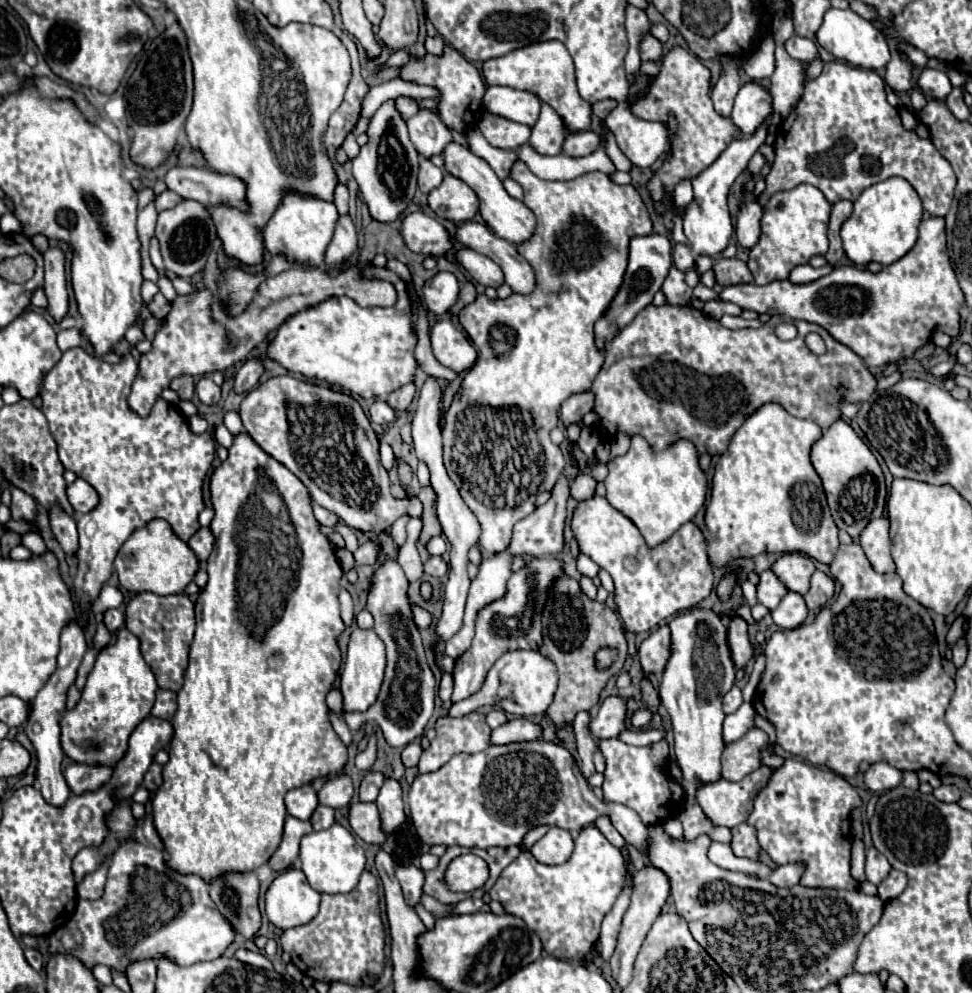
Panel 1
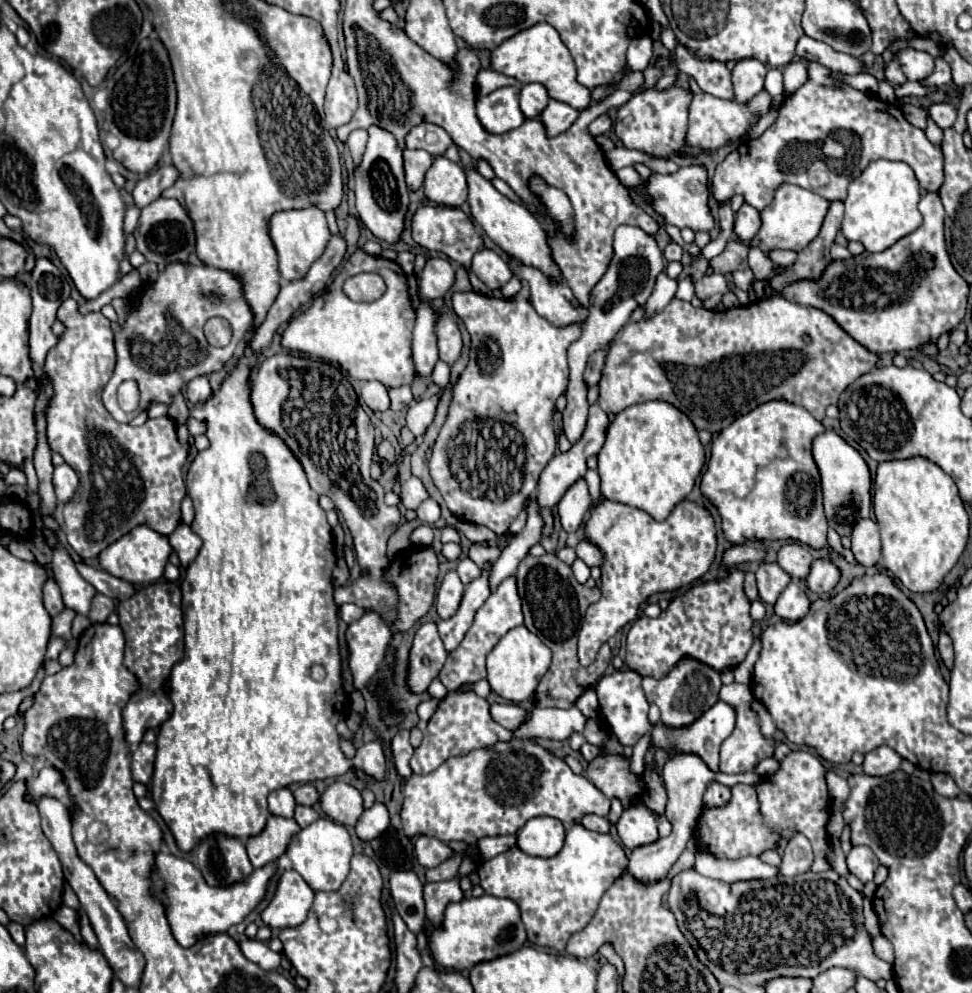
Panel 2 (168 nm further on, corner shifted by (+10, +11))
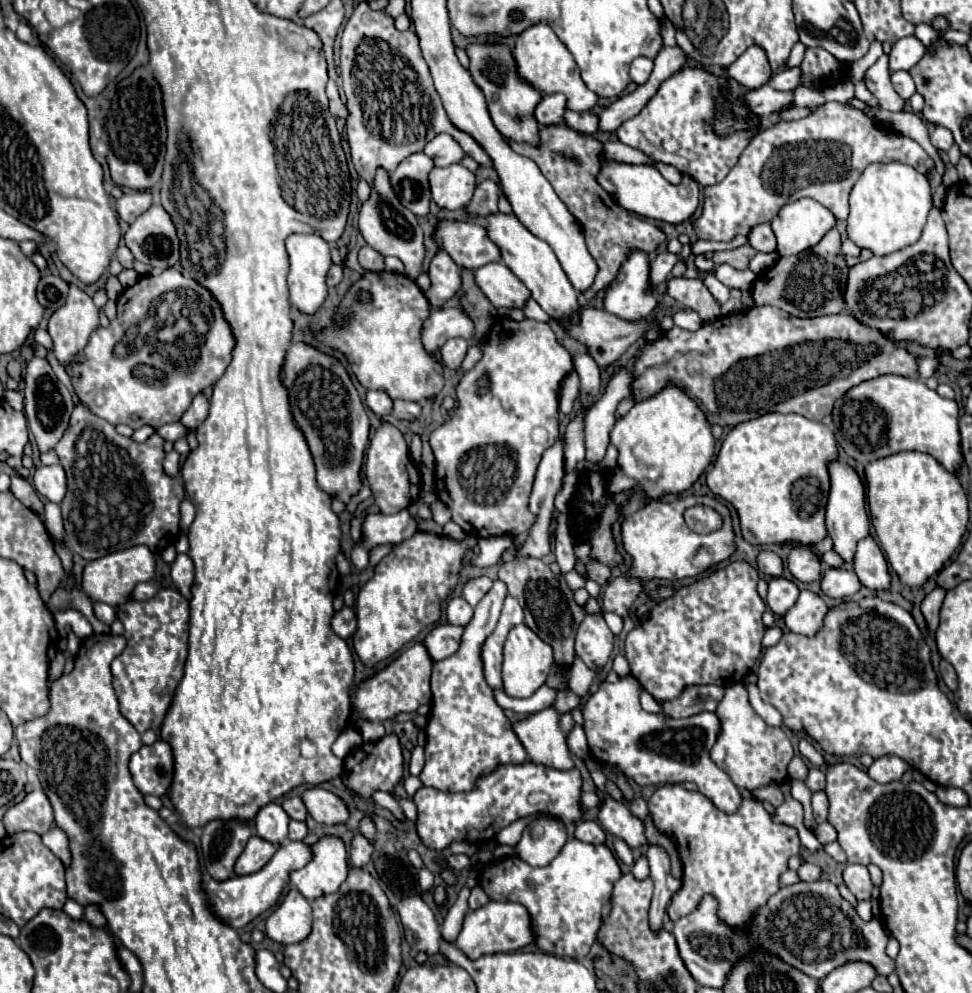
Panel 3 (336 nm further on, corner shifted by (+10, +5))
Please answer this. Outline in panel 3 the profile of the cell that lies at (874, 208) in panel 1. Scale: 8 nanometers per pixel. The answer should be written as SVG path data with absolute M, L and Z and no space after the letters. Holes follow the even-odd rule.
M893 161L893 163L871 163L863 171L859 181L855 183L851 197L849 197L849 205L851 205L851 213L847 217L849 239L855 245L859 245L861 249L869 249L873 255L879 255L879 257L891 255L891 253L895 253L907 245L913 245L921 237L921 229L925 225L927 213L933 207L929 179L905 163L897 163L897 161Z

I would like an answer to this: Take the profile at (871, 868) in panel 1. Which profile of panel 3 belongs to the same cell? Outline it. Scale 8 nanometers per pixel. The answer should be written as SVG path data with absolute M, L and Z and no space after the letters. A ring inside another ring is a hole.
M849 863L843 871L843 881L859 901L861 899L871 899L873 883L871 883L871 877L869 877L869 869L865 865Z

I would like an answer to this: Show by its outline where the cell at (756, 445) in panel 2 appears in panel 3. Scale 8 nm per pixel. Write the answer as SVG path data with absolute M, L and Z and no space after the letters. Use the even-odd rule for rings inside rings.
M765 413L729 431L707 473L707 487L737 509L741 535L747 543L795 541L815 545L827 537L827 463L831 459L837 459L837 443L835 435L823 423L795 413Z

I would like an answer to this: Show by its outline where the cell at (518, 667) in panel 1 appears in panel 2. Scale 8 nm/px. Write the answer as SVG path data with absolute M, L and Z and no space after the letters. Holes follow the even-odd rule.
M519 625L511 629L507 635L501 637L501 641L495 645L495 649L487 657L487 681L495 693L499 693L507 701L527 701L533 697L541 677L549 669L551 663L551 649L535 637L525 625Z

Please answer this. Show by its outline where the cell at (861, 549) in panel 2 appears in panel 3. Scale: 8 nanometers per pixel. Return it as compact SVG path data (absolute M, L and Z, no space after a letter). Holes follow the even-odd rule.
M865 537L857 543L855 553L855 573L859 581L869 589L887 589L889 587L889 571L887 561L879 545L873 537Z

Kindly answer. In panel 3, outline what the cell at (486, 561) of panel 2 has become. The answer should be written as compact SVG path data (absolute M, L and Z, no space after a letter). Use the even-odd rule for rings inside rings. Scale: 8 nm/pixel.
M513 559L509 563L501 563L499 579L503 579L509 587L509 595L519 601L525 611L525 625L535 631L547 645L553 649L553 657L557 665L571 667L575 661L573 643L575 631L585 617L585 607L573 599L573 591L569 589L563 575L555 575L547 563L541 559Z

